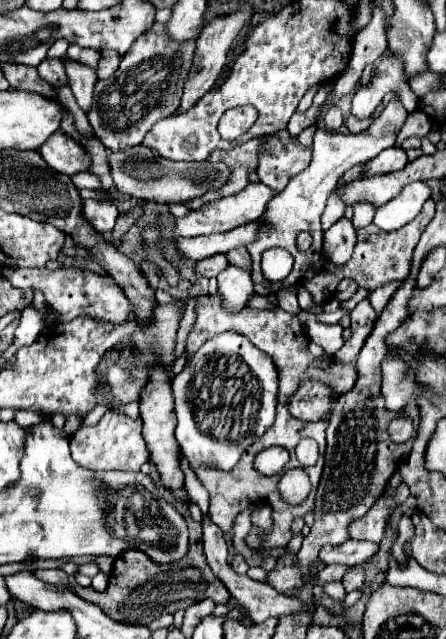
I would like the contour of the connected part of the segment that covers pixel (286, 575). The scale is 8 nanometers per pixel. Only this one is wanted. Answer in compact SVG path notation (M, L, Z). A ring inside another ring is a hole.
M277 566L273 572L267 574L267 584L271 584L273 588L277 588L283 594L291 594L293 588L297 588L301 584L301 578L297 574L299 570L295 570L293 566Z

